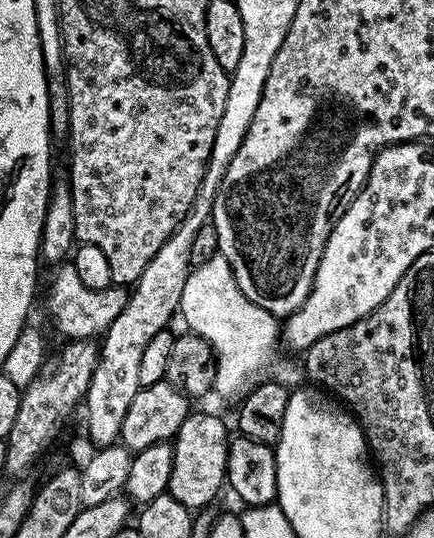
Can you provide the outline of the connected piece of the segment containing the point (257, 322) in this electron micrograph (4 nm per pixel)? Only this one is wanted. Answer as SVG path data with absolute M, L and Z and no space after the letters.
M221 253L191 270L185 281L179 316L193 334L209 341L214 350L213 390L216 395L241 396L268 376L273 382L289 387L301 384L302 371L299 364L297 367L286 359L278 359L276 345L280 341L280 323L277 316L244 297L234 271Z

